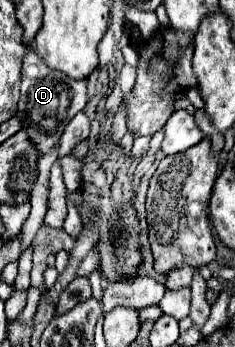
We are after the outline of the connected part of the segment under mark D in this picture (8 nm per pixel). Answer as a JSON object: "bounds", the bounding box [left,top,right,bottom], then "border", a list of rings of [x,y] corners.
{"bounds":[17,48,87,158],"border":[[[27,48],[21,68],[21,96],[19,96],[17,118],[21,120],[23,130],[27,130],[29,140],[33,142],[39,158],[59,144],[59,138],[67,122],[85,108],[87,104],[85,92],[87,92],[87,80],[73,80],[59,74],[59,70],[51,70],[31,48]]]}

